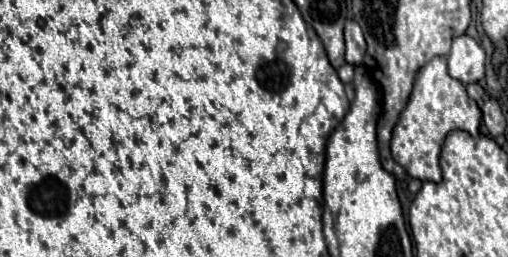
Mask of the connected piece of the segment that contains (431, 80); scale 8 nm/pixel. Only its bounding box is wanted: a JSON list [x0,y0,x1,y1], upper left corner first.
[392,57,482,181]

